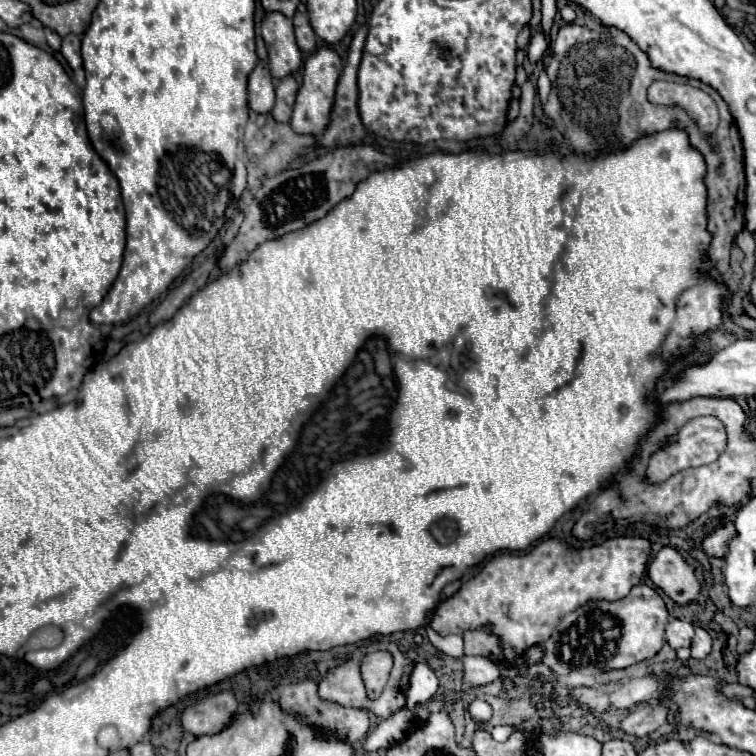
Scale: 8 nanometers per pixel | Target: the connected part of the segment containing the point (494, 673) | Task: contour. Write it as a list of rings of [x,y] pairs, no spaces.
[[[462,657],[464,663],[464,687],[480,687],[500,677],[496,665],[482,657]]]

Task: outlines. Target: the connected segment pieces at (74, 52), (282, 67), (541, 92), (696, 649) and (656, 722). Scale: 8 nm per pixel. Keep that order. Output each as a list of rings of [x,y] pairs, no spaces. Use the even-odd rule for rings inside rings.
[[[66,35],[62,39],[62,49],[60,53],[64,55],[64,59],[68,61],[68,65],[72,69],[82,67],[82,57],[80,57],[80,37],[78,35]]]
[[[268,13],[262,21],[262,37],[268,47],[270,73],[276,79],[284,79],[296,73],[302,65],[302,53],[294,39],[294,27],[282,13]]]
[[[542,71],[540,77],[538,77],[538,97],[540,97],[540,103],[546,103],[548,95],[550,95],[550,79],[546,77],[546,71]]]
[[[696,627],[696,635],[692,639],[690,649],[692,649],[692,659],[704,659],[712,649],[712,637],[702,627]]]
[[[662,701],[658,703],[646,703],[646,705],[638,705],[634,713],[630,713],[624,721],[622,721],[622,729],[628,735],[636,735],[636,737],[644,737],[652,731],[656,731],[660,725],[666,723],[670,709],[666,709],[666,705],[662,705]]]

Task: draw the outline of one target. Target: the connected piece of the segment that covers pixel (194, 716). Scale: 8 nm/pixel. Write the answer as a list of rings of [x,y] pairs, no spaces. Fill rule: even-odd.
[[[230,691],[206,695],[180,711],[180,723],[192,735],[210,735],[222,731],[236,713],[238,703]]]

